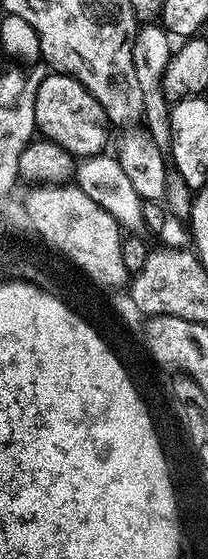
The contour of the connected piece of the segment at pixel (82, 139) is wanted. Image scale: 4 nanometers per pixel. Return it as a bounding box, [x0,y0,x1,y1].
[34,71,110,158]

